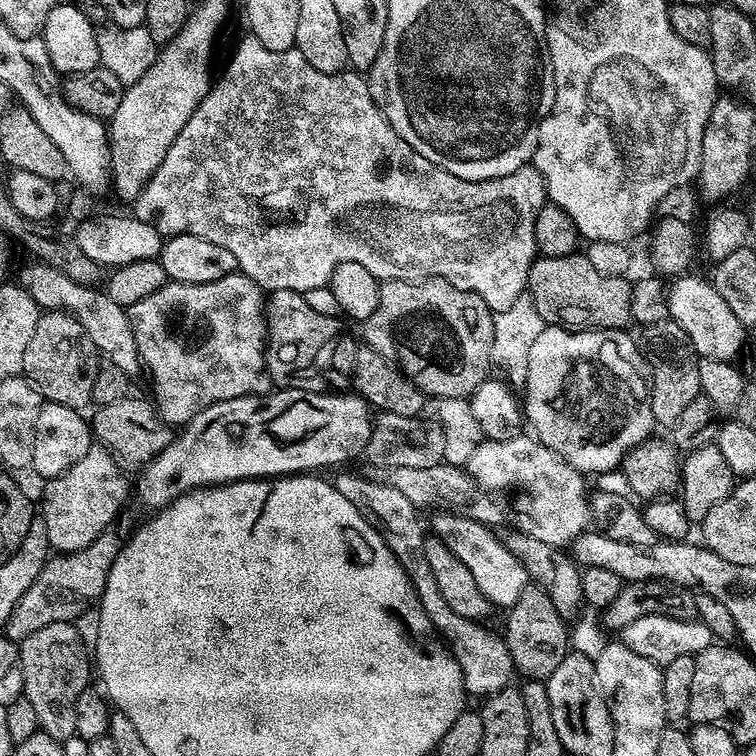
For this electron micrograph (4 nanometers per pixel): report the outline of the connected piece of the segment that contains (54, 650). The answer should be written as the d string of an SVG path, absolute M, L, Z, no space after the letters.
M54 622L50 626L42 626L42 630L34 630L30 638L19 641L18 667L24 675L23 696L38 713L40 731L61 742L76 735L74 702L78 702L78 694L90 686L90 652L84 649L84 640L76 627L72 622Z

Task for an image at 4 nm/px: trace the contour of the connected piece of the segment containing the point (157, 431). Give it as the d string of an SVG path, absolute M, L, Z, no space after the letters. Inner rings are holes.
M129 394L118 402L99 405L95 409L96 417L91 417L90 427L99 447L104 448L118 462L125 473L136 474L156 455L171 443L174 432L169 425L160 419L153 401L135 400L135 395Z

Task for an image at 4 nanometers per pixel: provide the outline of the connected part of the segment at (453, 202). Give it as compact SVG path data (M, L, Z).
M248 34L245 35L245 40L233 50L232 61L229 62L228 69L221 74L220 81L217 84L215 81L214 86L209 87L204 100L198 106L198 110L194 110L190 122L186 122L186 126L182 126L182 130L178 134L178 138L174 138L170 150L166 150L166 158L162 158L158 170L148 180L148 185L140 191L139 198L134 201L134 208L136 208L134 216L144 223L152 224L154 230L164 238L177 236L178 234L194 234L194 238L206 238L206 242L214 242L214 246L226 246L226 250L230 250L230 254L234 254L237 269L243 275L250 277L259 288L265 289L269 293L277 292L278 290L294 290L295 292L305 293L315 288L325 287L331 281L334 270L339 264L342 262L359 262L362 266L366 266L366 270L370 270L370 274L374 274L376 279L381 282L385 280L411 280L415 282L421 278L445 280L454 286L458 286L458 290L466 290L467 292L478 294L478 298L482 298L482 302L486 302L486 306L495 314L502 310L510 310L510 306L514 306L516 299L525 295L528 287L530 266L536 261L538 255L536 243L534 242L534 222L538 218L538 210L542 210L545 202L544 179L536 167L525 166L514 170L514 174L506 174L502 178L490 178L489 180L458 178L454 174L442 170L442 166L434 166L434 162L430 162L430 158L422 158L422 154L418 154L418 150L414 150L414 146L410 146L410 142L406 142L406 138L402 138L396 133L394 126L390 126L390 122L384 117L382 110L374 102L372 91L368 89L368 81L363 75L357 74L352 70L335 72L334 74L326 74L322 70L314 70L314 66L310 66L310 62L306 62L306 58L302 58L302 54L295 47L285 52L271 52L266 50L266 46L262 46L262 42L258 42L258 38Z

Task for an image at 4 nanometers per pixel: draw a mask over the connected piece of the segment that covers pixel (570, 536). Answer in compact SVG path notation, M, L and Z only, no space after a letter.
M521 434L518 438L505 440L483 439L468 460L466 470L486 489L517 488L524 492L532 513L522 523L523 531L541 542L564 548L589 531L590 491L584 485L585 473L570 466L566 458L547 448L535 435Z

